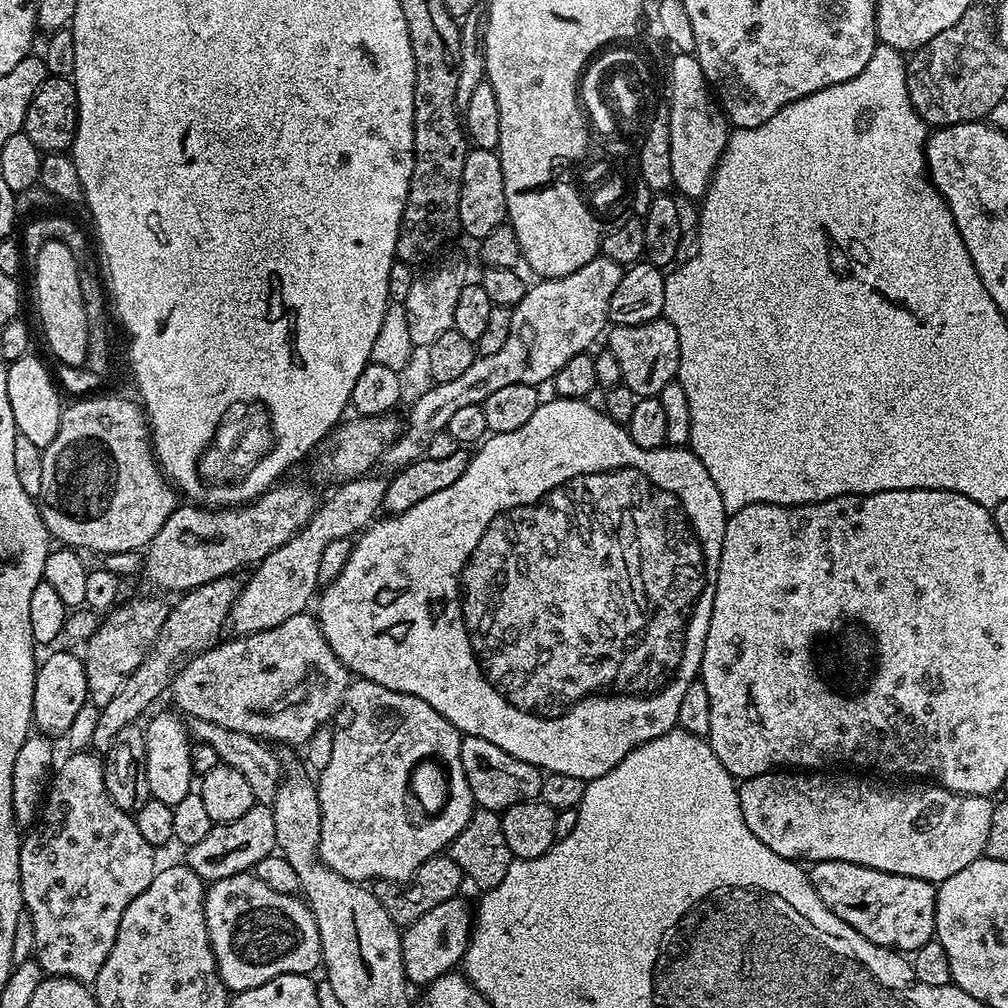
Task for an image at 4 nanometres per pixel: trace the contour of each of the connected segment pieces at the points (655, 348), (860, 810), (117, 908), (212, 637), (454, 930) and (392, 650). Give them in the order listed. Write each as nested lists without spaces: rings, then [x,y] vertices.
[[[661,318],[642,322],[638,326],[618,324],[607,333],[607,340],[607,351],[614,354],[614,359],[622,370],[622,383],[634,390],[637,398],[659,397],[662,389],[676,380],[676,371],[680,365],[680,347],[678,330],[674,330],[669,320]]]
[[[777,770],[743,781],[739,785],[742,818],[774,854],[797,862],[837,860],[854,862],[874,870],[939,882],[958,874],[970,862],[984,855],[986,834],[990,834],[993,801],[987,796],[952,792],[935,782],[912,782],[909,788],[887,788],[852,776],[823,776],[820,770]]]
[[[76,750],[70,755],[73,756],[66,757],[61,764],[59,761],[58,767],[51,777],[50,787],[47,789],[46,799],[42,804],[42,811],[35,823],[31,825],[32,833],[29,836],[27,833],[23,837],[20,846],[20,885],[26,915],[34,926],[34,946],[36,947],[34,959],[40,963],[40,969],[48,976],[65,976],[71,980],[80,980],[83,984],[91,985],[98,978],[98,970],[102,970],[102,962],[106,962],[106,958],[118,938],[118,926],[122,922],[122,914],[126,914],[126,906],[130,906],[130,902],[134,902],[134,898],[138,898],[138,894],[142,894],[142,890],[146,890],[146,886],[150,886],[150,882],[155,878],[158,871],[158,863],[156,864],[158,852],[157,849],[150,846],[150,842],[146,842],[146,838],[142,838],[135,819],[129,813],[123,812],[111,800],[104,781],[105,765],[102,763],[101,757],[92,750]]]
[[[235,575],[223,576],[197,588],[191,588],[177,599],[180,601],[176,605],[173,603],[169,607],[165,624],[161,627],[161,632],[146,654],[145,660],[130,674],[130,678],[126,678],[126,686],[122,686],[122,690],[118,690],[118,694],[114,694],[114,698],[99,709],[98,726],[94,729],[91,742],[91,747],[97,753],[107,753],[122,728],[135,725],[140,720],[139,716],[163,692],[165,695],[171,689],[174,670],[179,669],[185,660],[221,643],[225,635],[223,632],[226,632],[226,625],[229,623],[231,608],[242,589],[241,581],[236,579]]]
[[[464,898],[438,902],[434,910],[426,910],[414,923],[403,929],[400,937],[402,958],[404,959],[404,974],[409,985],[427,986],[453,971],[463,961],[468,943],[472,941],[474,927],[474,912]]]
[[[545,399],[540,403],[538,410],[534,410],[530,422],[526,422],[526,426],[521,426],[519,430],[489,435],[471,453],[462,478],[458,478],[458,482],[454,482],[454,486],[446,486],[446,490],[438,490],[438,494],[430,494],[430,498],[422,498],[422,502],[410,506],[410,510],[384,518],[388,520],[377,519],[371,527],[360,532],[358,539],[353,543],[352,553],[346,566],[342,566],[342,574],[323,589],[324,593],[323,591],[319,593],[318,619],[320,629],[330,650],[334,650],[334,654],[338,654],[338,658],[347,666],[353,677],[372,680],[378,686],[386,686],[386,690],[422,698],[422,702],[434,706],[434,710],[438,710],[438,714],[447,718],[464,736],[486,738],[486,742],[494,742],[494,746],[502,746],[502,750],[506,750],[506,754],[514,754],[514,758],[522,758],[522,762],[530,762],[545,773],[570,774],[574,778],[582,778],[587,782],[597,780],[602,774],[614,770],[614,766],[618,766],[618,762],[622,762],[622,758],[626,758],[638,746],[642,746],[677,727],[678,706],[682,706],[682,698],[685,697],[686,690],[690,690],[690,686],[697,683],[700,674],[702,650],[706,642],[706,630],[710,626],[710,614],[714,606],[714,590],[718,582],[718,562],[722,558],[722,538],[726,534],[729,513],[724,511],[722,494],[718,494],[718,486],[714,486],[714,478],[710,478],[706,466],[702,466],[702,462],[692,453],[691,447],[665,446],[654,450],[644,450],[642,446],[638,446],[638,442],[634,442],[634,438],[630,438],[625,425],[614,422],[597,405],[595,408],[594,405],[588,404],[592,402],[587,399],[551,399]]]

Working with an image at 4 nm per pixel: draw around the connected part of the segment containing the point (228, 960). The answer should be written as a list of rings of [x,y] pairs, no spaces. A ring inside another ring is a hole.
[[[239,872],[230,878],[213,880],[204,894],[204,917],[208,923],[208,937],[216,959],[216,969],[229,993],[245,992],[254,986],[270,982],[282,974],[312,974],[321,967],[320,935],[316,919],[303,899],[279,893],[259,880],[255,874]]]

